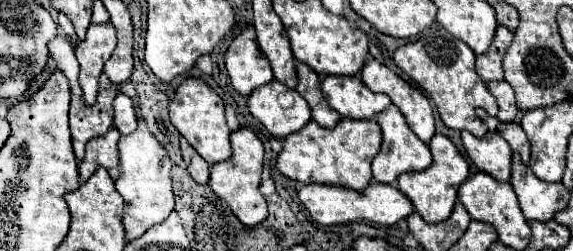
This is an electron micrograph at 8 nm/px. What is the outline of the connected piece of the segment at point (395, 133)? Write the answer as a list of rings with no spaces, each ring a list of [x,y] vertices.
[[[393,104],[383,110],[381,114],[377,114],[377,122],[381,126],[381,132],[383,132],[383,144],[381,144],[381,150],[379,154],[375,156],[373,160],[373,178],[377,182],[383,182],[383,184],[395,184],[397,176],[405,174],[405,172],[421,172],[425,170],[433,158],[431,158],[431,152],[429,152],[429,146],[425,142],[421,142],[413,132],[411,128],[407,126],[403,114],[399,112],[399,108],[395,108]]]

